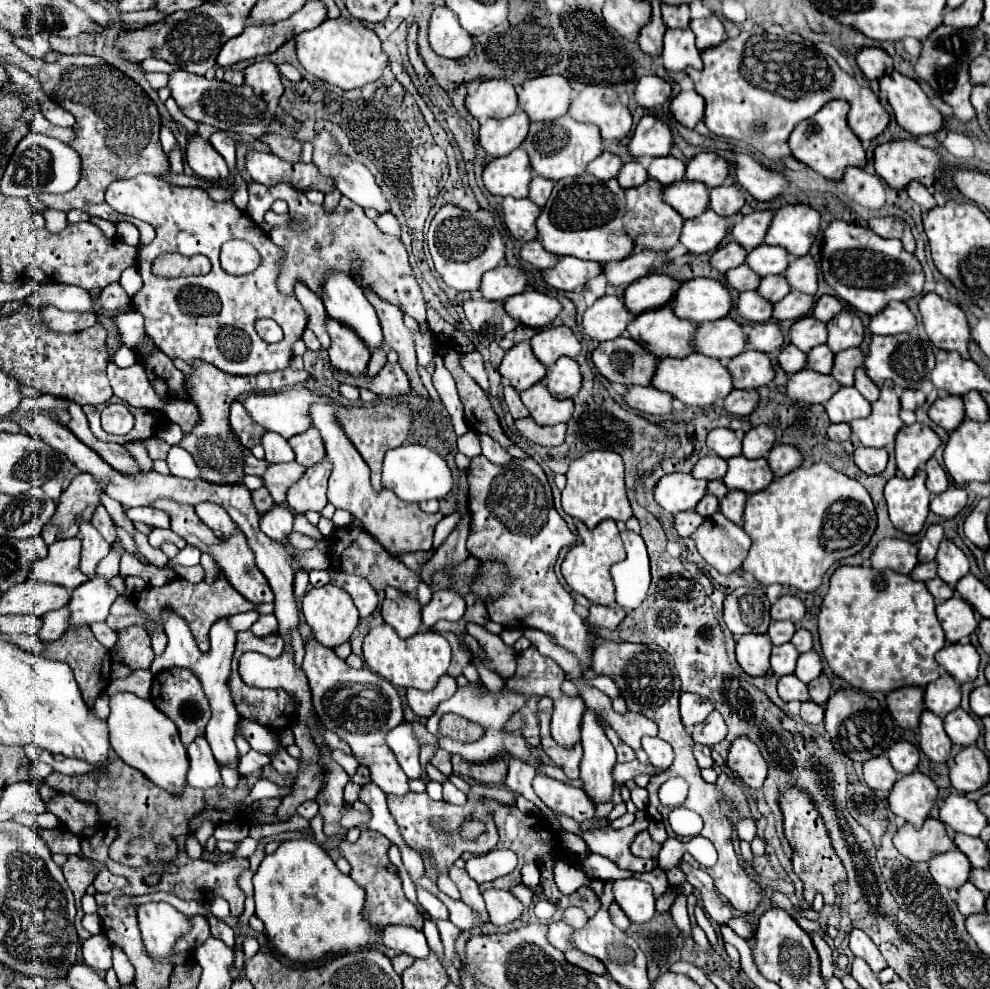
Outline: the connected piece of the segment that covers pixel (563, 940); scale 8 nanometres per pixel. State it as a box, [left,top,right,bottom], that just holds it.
[547,921,573,951]

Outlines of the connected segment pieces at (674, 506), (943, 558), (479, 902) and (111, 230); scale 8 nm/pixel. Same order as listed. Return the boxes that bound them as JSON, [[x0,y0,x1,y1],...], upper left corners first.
[[653,473,707,515],[935,539,969,587],[449,867,487,919],[91,217,117,239]]

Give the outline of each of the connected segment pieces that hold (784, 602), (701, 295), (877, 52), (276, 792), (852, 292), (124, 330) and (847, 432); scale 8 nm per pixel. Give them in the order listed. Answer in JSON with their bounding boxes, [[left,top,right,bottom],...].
[[771,595,805,625],[671,277,731,325],[857,47,893,81],[247,779,293,811],[821,221,923,315],[117,309,145,357],[827,423,851,441]]

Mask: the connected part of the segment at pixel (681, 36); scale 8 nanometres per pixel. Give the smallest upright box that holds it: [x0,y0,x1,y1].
[661,29,703,73]

